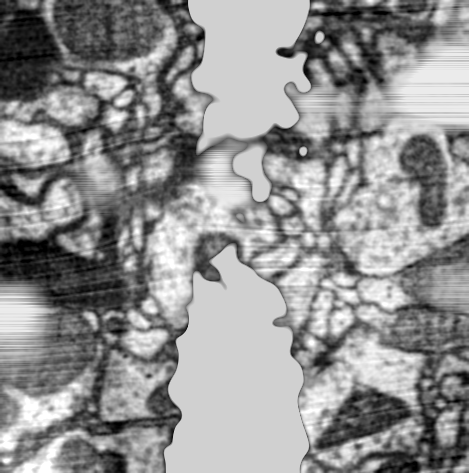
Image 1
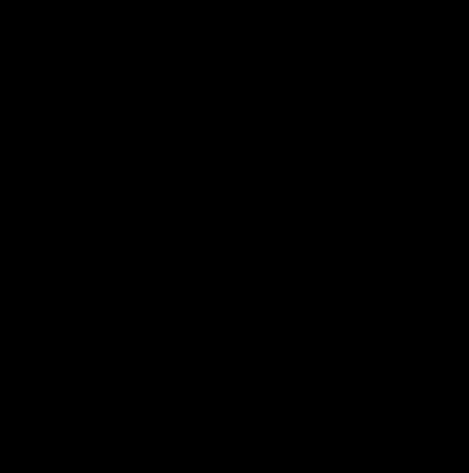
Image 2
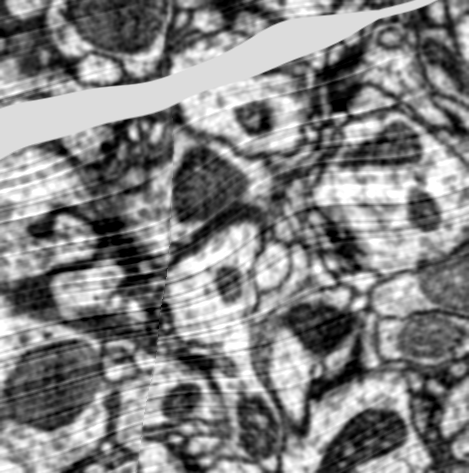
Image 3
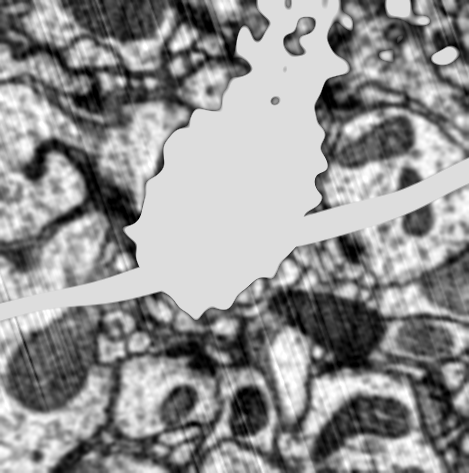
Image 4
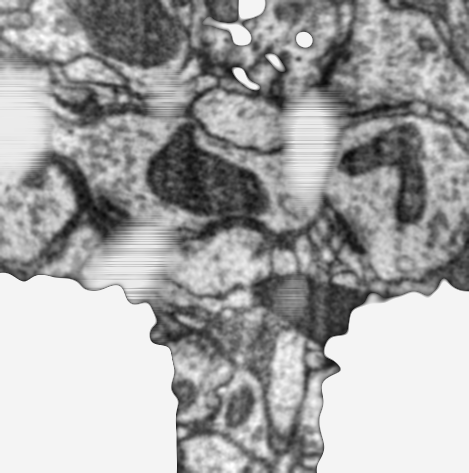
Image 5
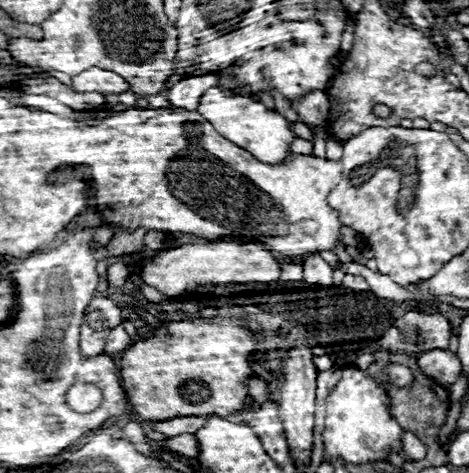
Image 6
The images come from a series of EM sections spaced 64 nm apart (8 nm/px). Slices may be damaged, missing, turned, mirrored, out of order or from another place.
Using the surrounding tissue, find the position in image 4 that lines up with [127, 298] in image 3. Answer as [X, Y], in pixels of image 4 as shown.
[116, 247]

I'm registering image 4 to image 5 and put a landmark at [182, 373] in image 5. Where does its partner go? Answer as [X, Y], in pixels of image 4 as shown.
[182, 380]

